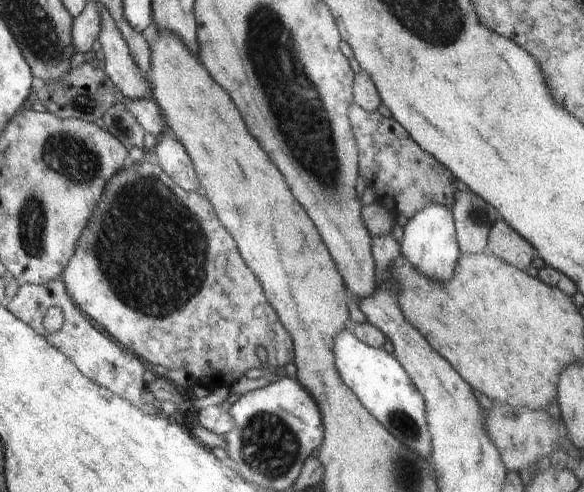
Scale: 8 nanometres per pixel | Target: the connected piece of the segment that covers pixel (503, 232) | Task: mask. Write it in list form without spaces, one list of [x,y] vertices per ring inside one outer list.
[[[495,220],[487,238],[487,252],[504,262],[526,270],[530,266],[534,250],[524,242],[504,220]]]

